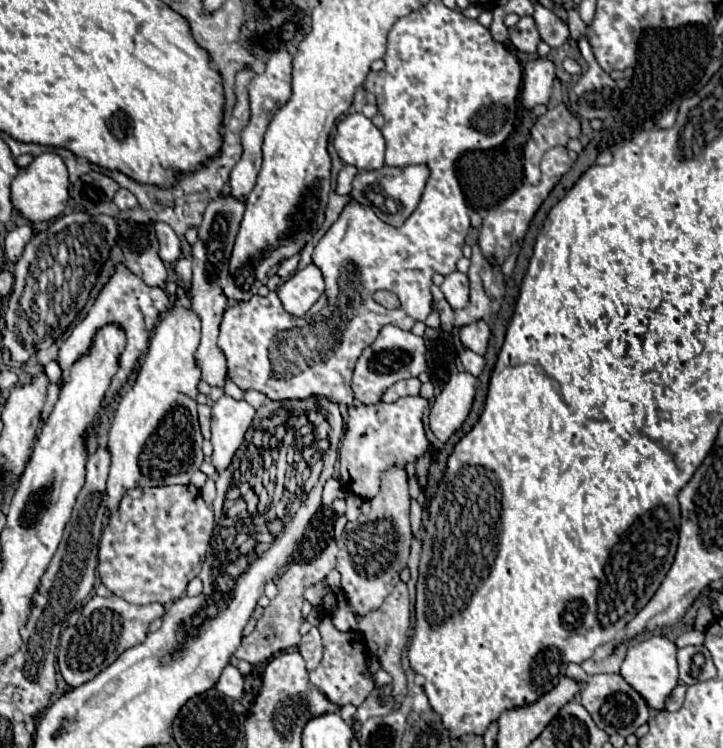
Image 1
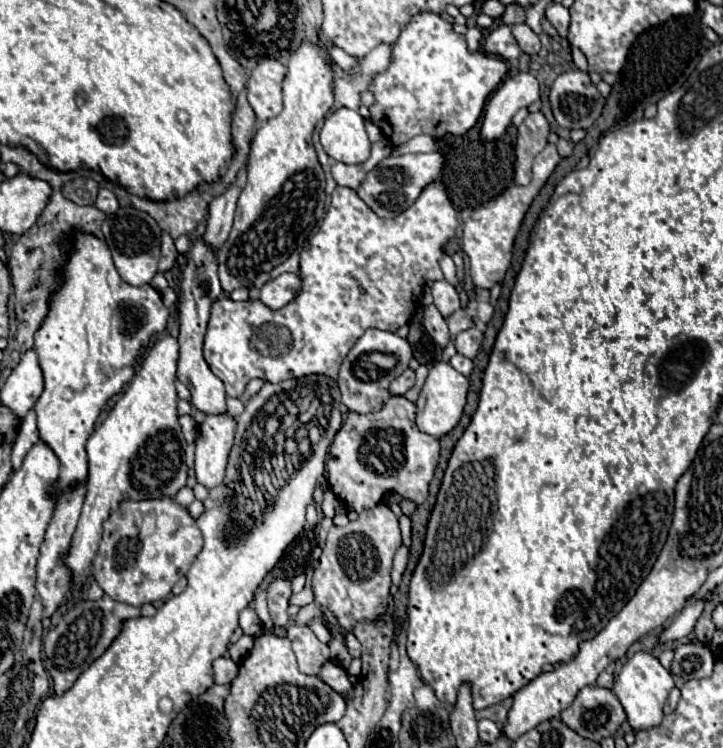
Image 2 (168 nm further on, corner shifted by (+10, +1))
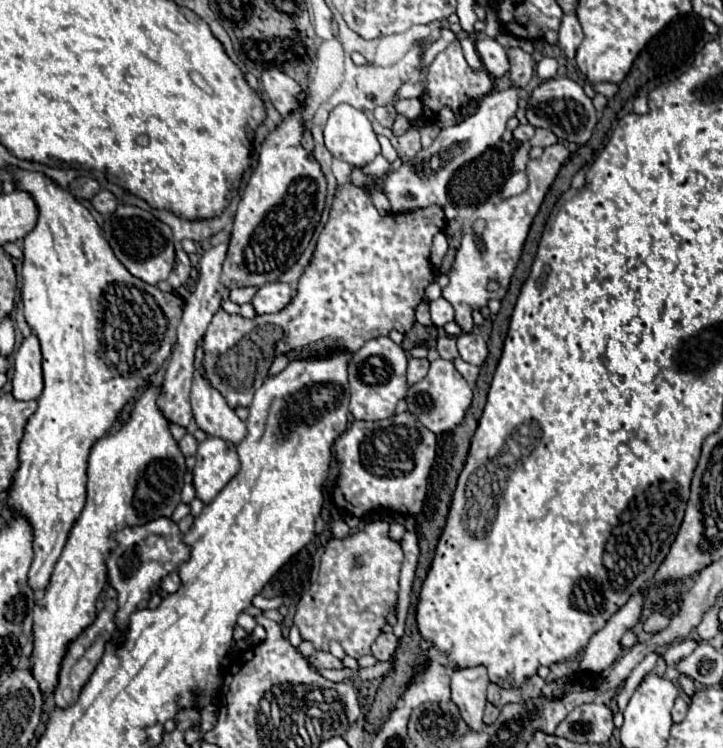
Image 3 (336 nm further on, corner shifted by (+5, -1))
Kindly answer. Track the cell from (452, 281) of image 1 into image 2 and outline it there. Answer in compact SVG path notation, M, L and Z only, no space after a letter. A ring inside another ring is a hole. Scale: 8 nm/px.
M446 280L434 282L432 286L432 296L434 296L434 306L438 308L438 312L448 318L452 316L458 308L460 308L460 296L454 290L454 286L450 286Z

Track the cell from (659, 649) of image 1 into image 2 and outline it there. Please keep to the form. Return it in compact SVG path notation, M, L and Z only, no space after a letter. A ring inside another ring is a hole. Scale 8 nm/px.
M636 652L632 658L628 658L628 662L622 666L622 670L614 682L614 692L626 712L626 720L634 732L660 724L660 720L664 716L662 708L664 708L672 688L674 688L672 674L658 662L658 658L654 658L648 652Z

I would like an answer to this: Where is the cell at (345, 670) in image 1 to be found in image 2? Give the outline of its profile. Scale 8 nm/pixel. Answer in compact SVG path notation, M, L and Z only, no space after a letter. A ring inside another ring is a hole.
M326 662L322 666L320 680L324 680L328 686L332 686L340 694L348 694L352 690L352 684L346 678L346 670L336 662Z

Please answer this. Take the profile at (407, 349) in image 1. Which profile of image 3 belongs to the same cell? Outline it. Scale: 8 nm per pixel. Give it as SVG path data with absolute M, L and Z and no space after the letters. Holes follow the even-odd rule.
M379 336L369 340L363 348L349 356L349 390L351 404L349 410L357 420L383 420L395 414L397 402L407 396L405 384L407 354L389 336Z

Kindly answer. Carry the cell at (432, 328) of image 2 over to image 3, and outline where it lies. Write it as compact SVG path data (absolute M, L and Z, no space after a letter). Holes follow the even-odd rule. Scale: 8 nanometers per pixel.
M443 334L443 336L437 338L437 350L439 350L441 358L445 358L445 360L455 360L459 356L455 338L453 336L447 336L447 334Z

